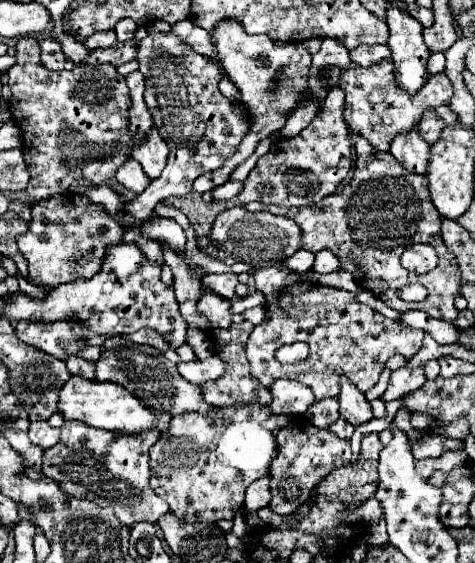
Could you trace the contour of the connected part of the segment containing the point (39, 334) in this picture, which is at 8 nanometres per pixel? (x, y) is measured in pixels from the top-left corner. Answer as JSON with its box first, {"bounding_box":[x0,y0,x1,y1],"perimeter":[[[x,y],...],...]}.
{"bounding_box":[16,323,102,361],"perimeter":[[[16,323],[16,335],[40,351],[48,351],[58,359],[66,355],[78,355],[88,361],[98,361],[102,347],[90,347],[80,339],[74,339],[68,323]]]}

